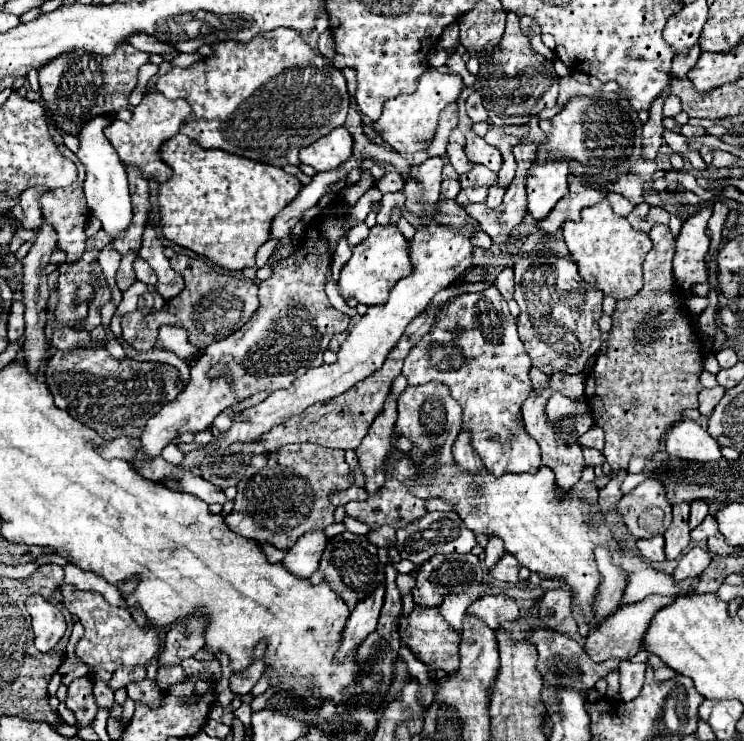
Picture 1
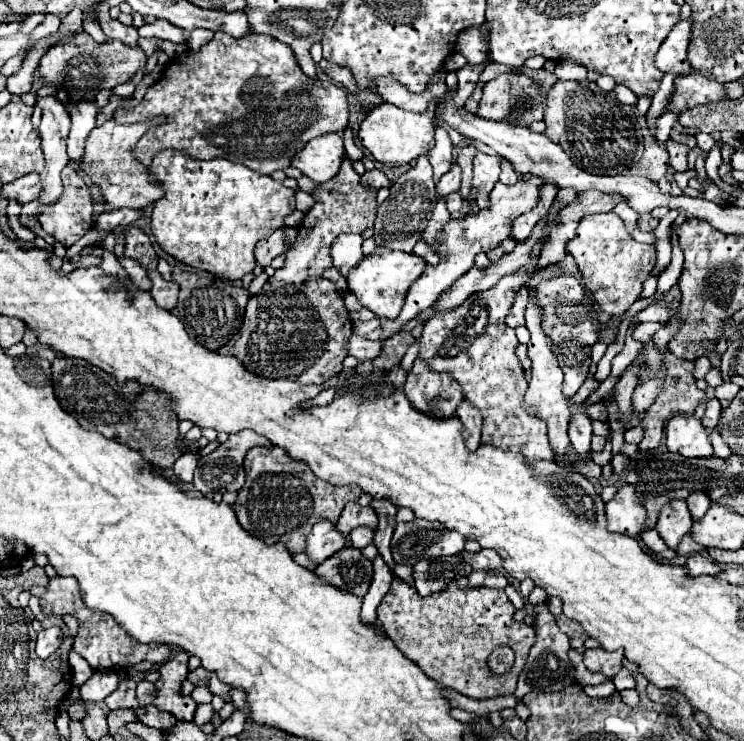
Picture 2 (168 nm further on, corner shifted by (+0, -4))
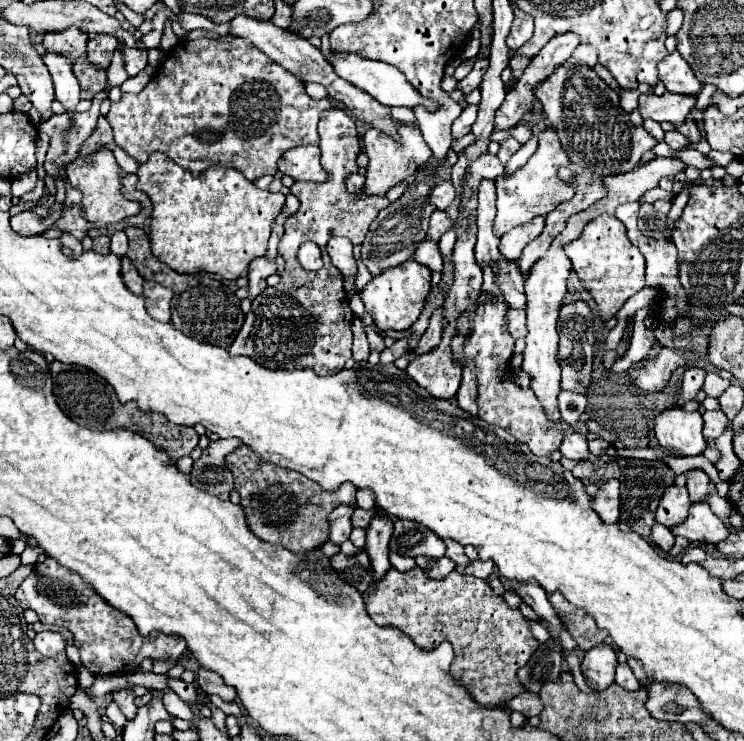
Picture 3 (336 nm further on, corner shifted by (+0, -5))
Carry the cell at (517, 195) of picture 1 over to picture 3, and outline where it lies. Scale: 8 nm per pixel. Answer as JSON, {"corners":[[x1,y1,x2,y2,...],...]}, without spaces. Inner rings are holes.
{"corners":[[506,258,496,260,496,284,500,288,500,294,508,302,510,308,526,308,526,296,524,296,524,278,518,270,518,266]]}

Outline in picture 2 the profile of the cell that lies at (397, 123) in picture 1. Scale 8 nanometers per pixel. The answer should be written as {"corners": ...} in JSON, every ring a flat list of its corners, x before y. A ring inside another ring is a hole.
{"corners":[[430,103,426,113,406,113,404,109,398,109,394,105,380,105,368,113,368,117,362,121,358,129,358,139,364,149,370,151,370,155,380,161,386,167,400,167,408,165,412,159,426,155,434,147,434,107,436,103]]}

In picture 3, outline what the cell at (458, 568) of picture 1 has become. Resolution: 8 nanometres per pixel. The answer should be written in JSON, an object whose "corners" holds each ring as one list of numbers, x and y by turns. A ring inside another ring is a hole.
{"corners":[[418,556,416,558,416,564,426,572,428,578,434,578,434,580,442,580,444,576,448,576,452,570,454,570,454,562,450,558,426,558,426,556]]}

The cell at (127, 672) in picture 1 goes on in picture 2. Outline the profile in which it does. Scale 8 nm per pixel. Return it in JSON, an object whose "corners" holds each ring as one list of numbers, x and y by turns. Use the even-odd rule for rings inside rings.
{"corners":[[124,679,122,685,104,699,108,709,136,709,138,707,138,699,136,699,136,681]]}

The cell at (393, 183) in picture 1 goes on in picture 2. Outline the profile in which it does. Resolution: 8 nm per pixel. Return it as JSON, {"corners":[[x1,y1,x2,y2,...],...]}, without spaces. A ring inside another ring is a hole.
{"corners":[[372,169,372,171,366,171,362,177,360,177,360,183,364,183,364,187,372,187,372,189,380,189,380,187,390,187,390,179,378,171,378,169]]}

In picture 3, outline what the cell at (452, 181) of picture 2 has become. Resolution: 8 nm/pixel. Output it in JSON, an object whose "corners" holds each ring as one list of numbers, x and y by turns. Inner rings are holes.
{"corners":[[452,180,438,182,430,194,430,202,436,206,436,210,448,208,454,202,454,198,456,198,456,188,454,188]]}

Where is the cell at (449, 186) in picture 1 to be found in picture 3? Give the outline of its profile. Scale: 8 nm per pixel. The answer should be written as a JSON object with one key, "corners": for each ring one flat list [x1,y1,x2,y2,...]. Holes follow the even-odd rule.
{"corners":[[426,238,418,244,414,260,428,266,430,270,442,270,442,256,438,250,438,242,432,238]]}

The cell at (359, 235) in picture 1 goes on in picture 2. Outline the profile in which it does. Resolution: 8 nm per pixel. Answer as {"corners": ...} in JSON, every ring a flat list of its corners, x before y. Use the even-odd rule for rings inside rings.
{"corners":[[340,235,332,241,330,255,334,267,342,277,348,277,348,271,362,261,362,237,360,235]]}

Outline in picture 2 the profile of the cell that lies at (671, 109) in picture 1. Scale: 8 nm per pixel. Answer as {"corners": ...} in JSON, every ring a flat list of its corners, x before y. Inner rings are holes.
{"corners":[[666,113,666,115,660,115,660,117,656,119,656,131,654,131,656,141,660,141,660,143,668,141,670,129,672,129,672,125,676,123,676,119,678,119,678,115,674,115,674,113,670,113,670,115]]}

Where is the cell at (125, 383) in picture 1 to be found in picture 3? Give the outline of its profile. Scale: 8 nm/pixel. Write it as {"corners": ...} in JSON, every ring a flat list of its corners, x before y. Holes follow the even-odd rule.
{"corners":[[52,362,50,372,54,376,54,396,56,396,58,406,64,410,66,416,70,416,80,426,90,428,90,430,92,428,100,428,100,430,128,428,136,434,142,434,158,450,164,450,172,462,180,460,182,456,188,456,198,446,198,434,192,428,176,426,170,420,164,420,164,416,158,412,142,412,136,408,136,402,120,404,114,388,96,372,84,366,62,364,62,362]]}

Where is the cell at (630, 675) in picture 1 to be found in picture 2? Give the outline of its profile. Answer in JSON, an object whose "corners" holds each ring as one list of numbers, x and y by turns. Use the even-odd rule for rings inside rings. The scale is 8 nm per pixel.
{"corners":[[622,669,620,673,616,673,612,681,614,681,614,685,616,685,616,689,618,689,618,691,624,691,624,689,634,689,634,687,636,687,634,677,632,677,626,669]]}

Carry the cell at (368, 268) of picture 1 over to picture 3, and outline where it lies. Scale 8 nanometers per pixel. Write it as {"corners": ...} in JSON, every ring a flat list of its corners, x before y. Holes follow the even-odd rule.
{"corners":[[406,260,400,266,386,268,380,274,372,276,372,280,360,290,360,298,364,302,366,312,374,318,374,324,380,330,408,330,420,316,424,308,424,300,430,290,430,270,416,260]]}

